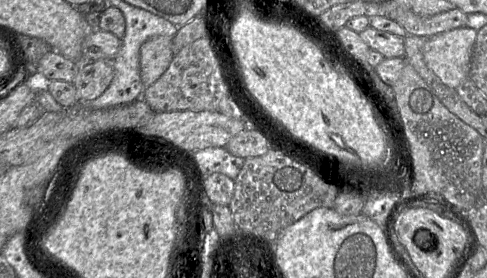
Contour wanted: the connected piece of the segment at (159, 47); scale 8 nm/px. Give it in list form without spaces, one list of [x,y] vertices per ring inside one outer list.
[[[154,36],[140,48],[140,75],[144,88],[150,87],[169,67],[173,57],[173,37]]]

